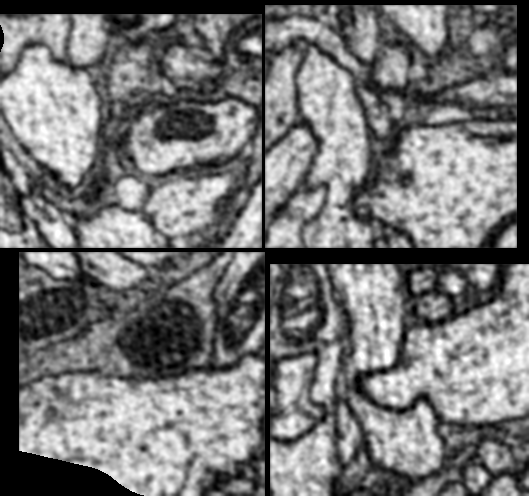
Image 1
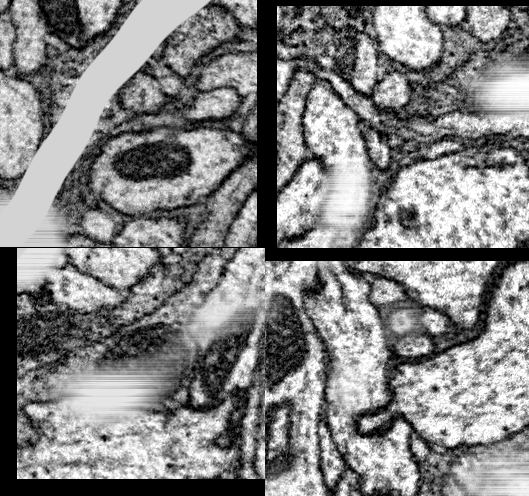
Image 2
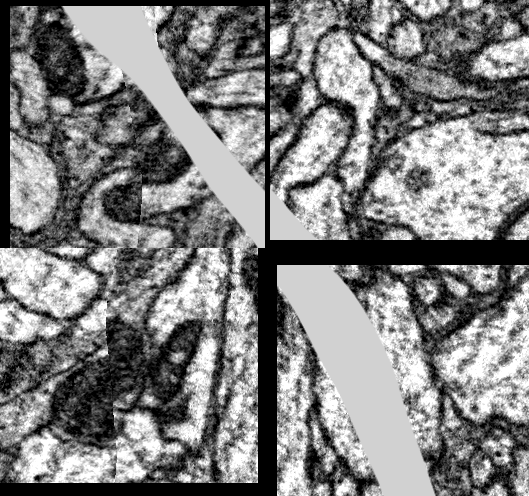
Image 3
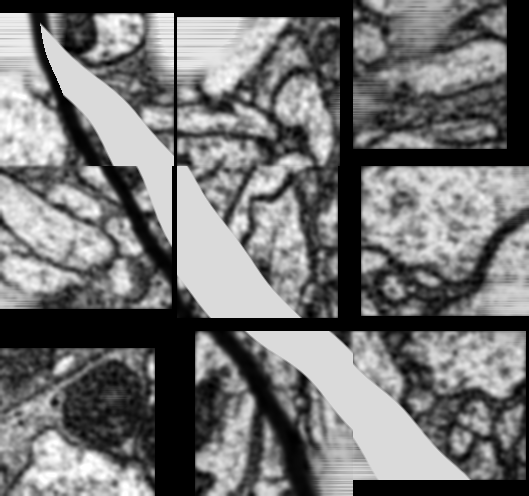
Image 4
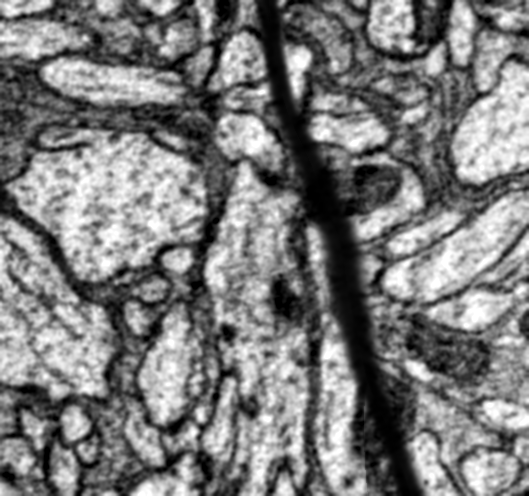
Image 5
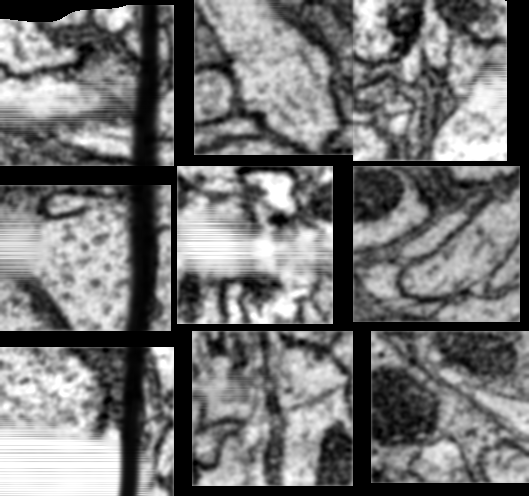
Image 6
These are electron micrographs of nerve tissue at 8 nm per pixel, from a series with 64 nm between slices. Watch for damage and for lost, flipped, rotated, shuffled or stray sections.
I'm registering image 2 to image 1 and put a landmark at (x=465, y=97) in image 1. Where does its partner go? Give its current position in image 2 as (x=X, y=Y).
(x=461, y=131)

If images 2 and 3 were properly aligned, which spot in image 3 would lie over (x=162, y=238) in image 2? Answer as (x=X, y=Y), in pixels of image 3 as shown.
(x=161, y=238)

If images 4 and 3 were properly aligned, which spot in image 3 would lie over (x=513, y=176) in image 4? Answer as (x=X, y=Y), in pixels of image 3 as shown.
(x=521, y=160)

